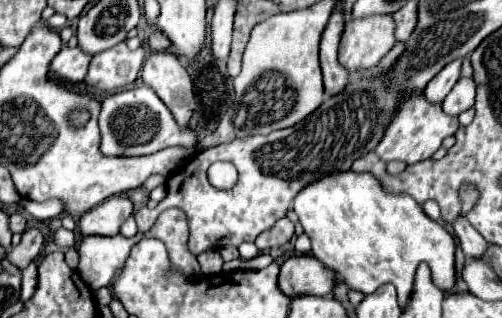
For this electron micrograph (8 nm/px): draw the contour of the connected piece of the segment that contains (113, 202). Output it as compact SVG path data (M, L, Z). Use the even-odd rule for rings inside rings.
M112 196L98 204L96 208L88 210L86 216L80 218L78 226L82 236L90 234L102 234L102 236L114 236L120 232L120 226L128 216L132 216L134 204L124 196Z

